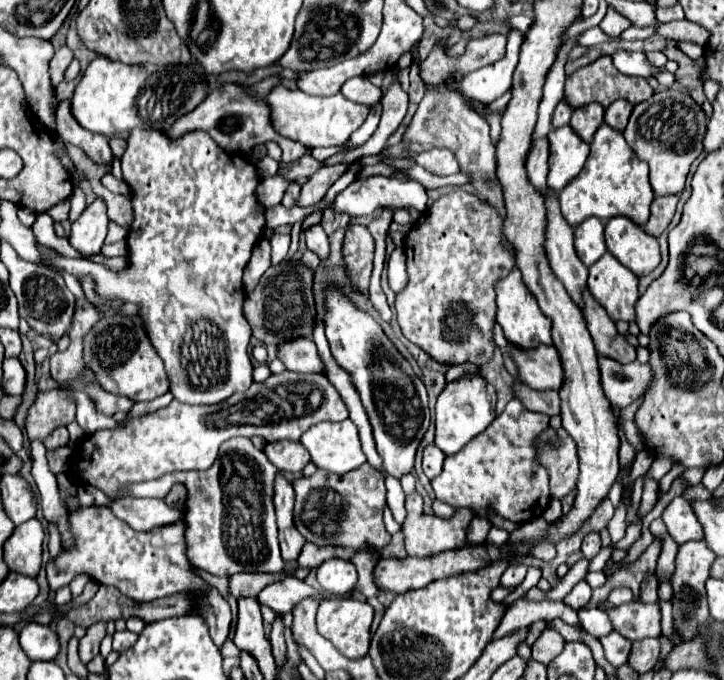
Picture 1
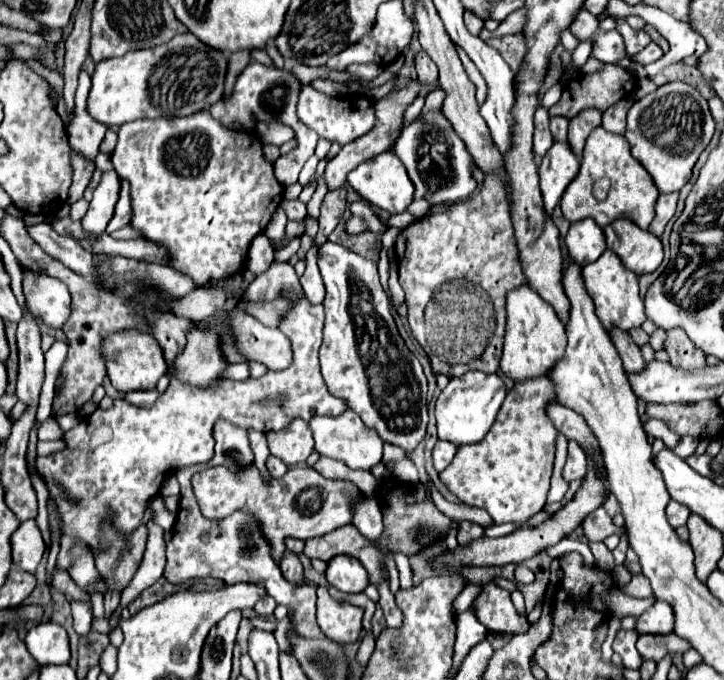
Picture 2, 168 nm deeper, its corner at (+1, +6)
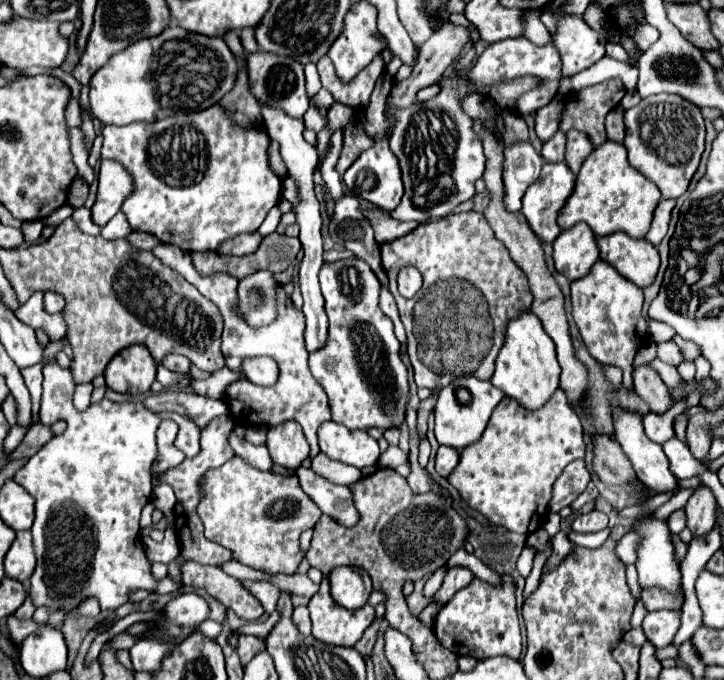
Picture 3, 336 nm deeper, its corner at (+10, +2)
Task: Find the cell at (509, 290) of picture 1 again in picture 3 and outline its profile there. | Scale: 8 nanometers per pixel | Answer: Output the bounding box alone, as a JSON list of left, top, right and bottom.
[490,310,560,410]

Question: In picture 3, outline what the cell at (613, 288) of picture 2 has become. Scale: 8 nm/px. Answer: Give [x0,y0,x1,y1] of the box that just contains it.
[572,260,648,388]

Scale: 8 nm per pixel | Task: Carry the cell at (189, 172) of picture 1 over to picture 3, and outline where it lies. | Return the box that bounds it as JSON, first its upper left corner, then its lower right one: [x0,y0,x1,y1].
[102,106,282,252]

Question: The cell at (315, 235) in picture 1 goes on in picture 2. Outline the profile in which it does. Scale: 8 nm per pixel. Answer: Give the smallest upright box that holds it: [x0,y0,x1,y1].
[319,240,427,450]

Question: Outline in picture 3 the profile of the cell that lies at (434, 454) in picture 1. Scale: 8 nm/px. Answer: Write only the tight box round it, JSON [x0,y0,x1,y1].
[436,446,458,476]

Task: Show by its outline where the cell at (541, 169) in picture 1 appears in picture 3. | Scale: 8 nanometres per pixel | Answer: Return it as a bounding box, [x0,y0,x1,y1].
[534,100,562,142]

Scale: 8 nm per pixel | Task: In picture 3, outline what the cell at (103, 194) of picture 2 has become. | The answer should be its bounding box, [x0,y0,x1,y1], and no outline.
[92,160,132,226]

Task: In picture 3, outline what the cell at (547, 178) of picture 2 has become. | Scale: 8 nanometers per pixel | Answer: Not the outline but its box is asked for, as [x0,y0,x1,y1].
[522,162,576,242]

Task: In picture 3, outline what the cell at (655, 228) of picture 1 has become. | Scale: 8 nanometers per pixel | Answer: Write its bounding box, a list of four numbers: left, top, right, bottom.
[646,200,676,246]

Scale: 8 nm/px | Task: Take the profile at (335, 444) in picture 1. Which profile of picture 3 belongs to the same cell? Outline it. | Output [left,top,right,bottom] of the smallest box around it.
[318,420,378,468]

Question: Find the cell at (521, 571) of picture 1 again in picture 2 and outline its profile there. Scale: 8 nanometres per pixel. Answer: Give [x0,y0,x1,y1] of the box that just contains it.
[473,584,531,634]

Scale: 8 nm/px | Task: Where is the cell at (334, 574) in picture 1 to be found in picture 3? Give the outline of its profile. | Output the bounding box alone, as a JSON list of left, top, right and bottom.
[328,568,372,610]

